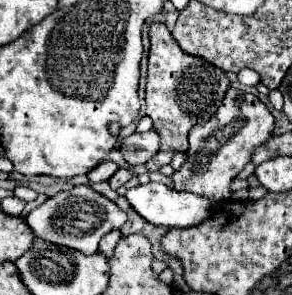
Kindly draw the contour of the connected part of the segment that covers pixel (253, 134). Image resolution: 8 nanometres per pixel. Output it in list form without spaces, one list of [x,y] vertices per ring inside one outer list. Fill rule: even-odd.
[[[229,88],[223,104],[215,116],[203,124],[197,124],[189,132],[189,150],[183,166],[171,176],[175,190],[187,190],[213,200],[227,200],[231,196],[229,184],[251,160],[257,146],[273,136],[275,120],[267,106],[257,100],[255,94]]]

